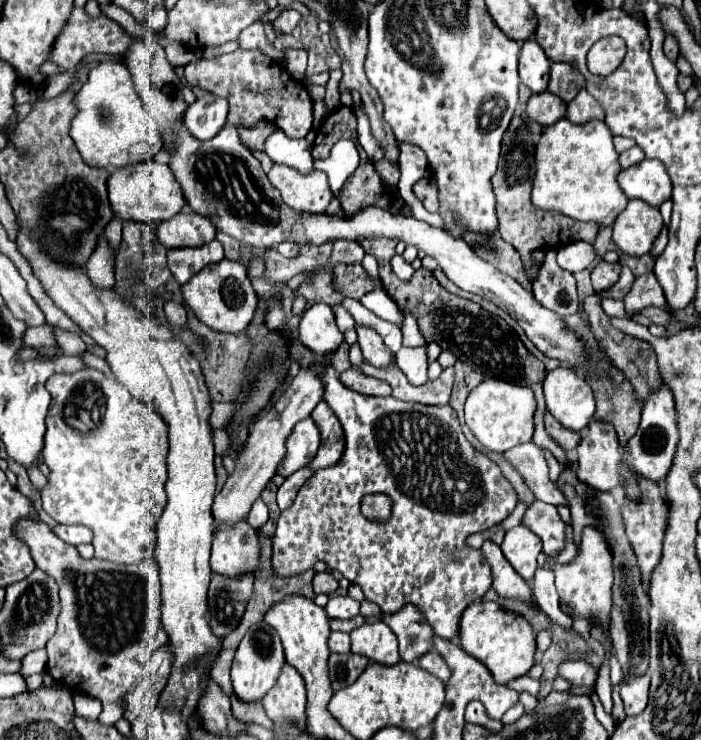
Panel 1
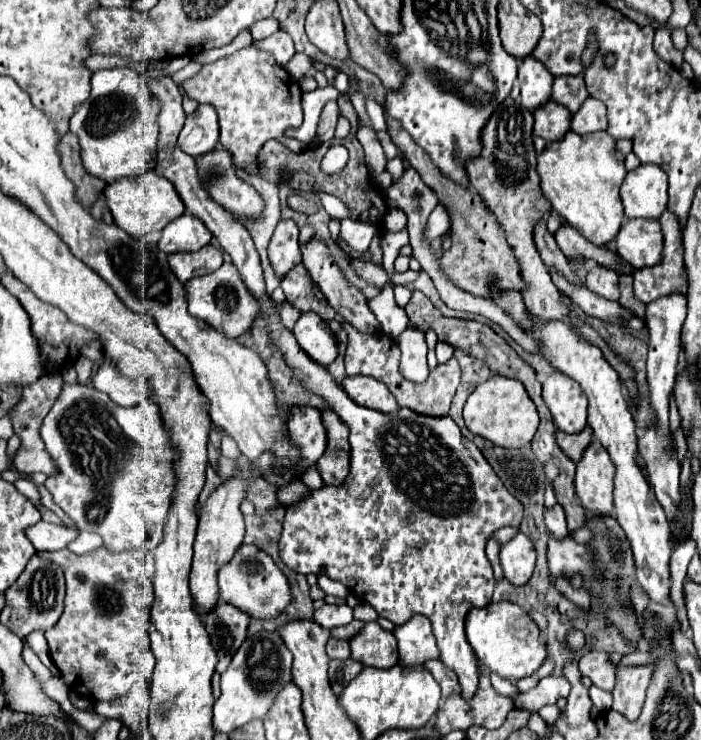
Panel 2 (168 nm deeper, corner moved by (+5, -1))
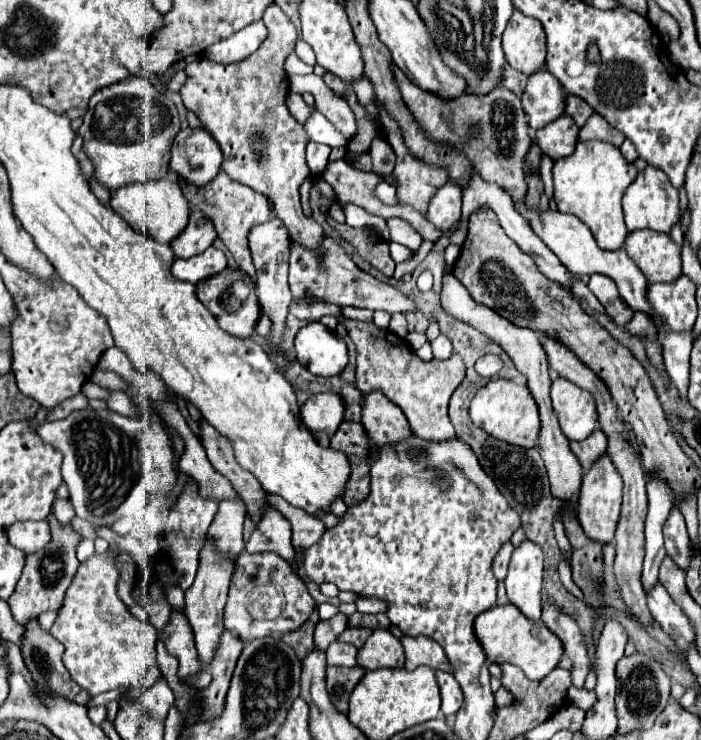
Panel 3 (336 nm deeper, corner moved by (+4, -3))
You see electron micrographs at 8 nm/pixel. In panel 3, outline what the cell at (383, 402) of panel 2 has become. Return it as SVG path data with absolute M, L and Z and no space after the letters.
M379 391L365 393L363 427L375 447L395 445L413 433L403 411Z

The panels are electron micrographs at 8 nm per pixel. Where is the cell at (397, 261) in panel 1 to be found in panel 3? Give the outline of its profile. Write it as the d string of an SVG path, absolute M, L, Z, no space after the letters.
M395 313L395 315L391 317L389 329L391 329L395 335L405 337L405 335L407 335L407 321L405 321L405 315L403 315L403 313Z

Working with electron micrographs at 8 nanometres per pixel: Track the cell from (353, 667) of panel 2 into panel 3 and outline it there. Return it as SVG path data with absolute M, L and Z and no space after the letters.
M327 667L327 693L331 697L331 703L339 713L349 711L349 695L359 683L359 679L365 675L363 667Z

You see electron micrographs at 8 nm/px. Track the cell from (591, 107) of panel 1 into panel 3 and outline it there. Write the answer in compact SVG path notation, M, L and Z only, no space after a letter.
M593 113L585 127L581 127L581 133L579 133L579 141L605 141L605 143L611 143L615 147L621 147L621 143L625 141L623 133L619 133L615 127L607 125L607 121L603 121L603 117L599 117L597 113Z

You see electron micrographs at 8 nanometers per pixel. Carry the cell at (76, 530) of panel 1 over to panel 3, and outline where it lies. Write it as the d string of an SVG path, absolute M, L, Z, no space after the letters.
M23 521L15 523L9 529L9 541L23 553L35 553L51 541L51 531L47 521Z

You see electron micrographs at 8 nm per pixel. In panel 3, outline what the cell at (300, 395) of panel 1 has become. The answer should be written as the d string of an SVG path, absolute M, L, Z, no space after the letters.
M205 541L205 547L201 551L201 563L199 563L197 577L195 577L193 585L185 591L185 615L187 615L187 621L189 621L191 629L193 629L195 649L197 649L199 661L203 665L209 665L211 657L215 657L219 637L225 631L223 609L225 609L225 603L227 603L227 589L229 589L231 573L233 573L233 561L229 557L225 561L225 557L215 555L213 545Z

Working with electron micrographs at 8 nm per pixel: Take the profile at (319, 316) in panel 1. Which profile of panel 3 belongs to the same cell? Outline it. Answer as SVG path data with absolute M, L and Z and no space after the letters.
M313 321L299 329L295 337L295 359L313 375L333 377L347 367L349 355L339 335L323 323Z

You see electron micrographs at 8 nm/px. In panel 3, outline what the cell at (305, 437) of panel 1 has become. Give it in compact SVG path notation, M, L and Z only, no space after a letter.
M317 393L311 395L301 407L301 419L315 435L319 445L329 447L329 439L343 421L343 411L343 397L335 393Z

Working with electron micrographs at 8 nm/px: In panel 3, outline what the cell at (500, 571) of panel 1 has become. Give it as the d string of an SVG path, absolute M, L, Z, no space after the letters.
M507 541L505 545L503 545L503 549L497 553L497 557L495 557L495 563L493 563L493 571L495 571L495 577L499 579L499 581L503 581L505 577L507 577L507 567L509 567L509 561L511 561L511 553L513 553L513 545L511 545L511 541Z

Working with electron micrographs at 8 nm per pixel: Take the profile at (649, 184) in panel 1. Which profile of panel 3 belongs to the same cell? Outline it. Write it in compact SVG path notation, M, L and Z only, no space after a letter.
M655 167L643 169L637 179L629 185L623 197L623 211L625 211L625 225L629 231L639 231L639 229L653 229L659 233L669 233L671 225L679 221L681 217L681 207L679 207L679 193L671 185L669 177Z

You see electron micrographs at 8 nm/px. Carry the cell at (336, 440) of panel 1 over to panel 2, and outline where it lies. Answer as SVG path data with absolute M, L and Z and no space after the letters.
M326 409L322 411L322 423L326 427L328 445L324 455L318 459L316 469L322 475L326 485L342 485L348 475L350 463L350 445L348 445L348 427L340 421L340 417Z

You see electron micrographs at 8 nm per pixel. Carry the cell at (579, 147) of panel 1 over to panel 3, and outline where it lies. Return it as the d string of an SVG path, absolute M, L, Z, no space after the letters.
M603 141L579 143L571 157L563 157L553 165L553 183L555 183L555 203L561 213L571 213L579 217L593 233L597 245L605 251L615 251L625 245L627 227L623 223L621 199L627 187L637 177L633 163L625 161L621 151L615 145Z

